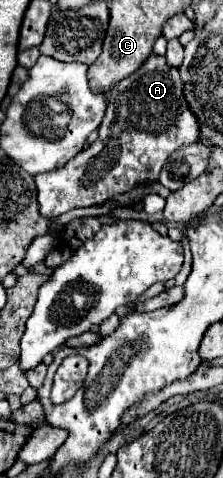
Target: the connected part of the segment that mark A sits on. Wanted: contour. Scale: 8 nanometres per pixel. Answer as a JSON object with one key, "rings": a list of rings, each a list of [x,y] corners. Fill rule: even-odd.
{"rings":[[[151,54],[145,64],[141,64],[141,70],[135,70],[129,78],[123,78],[117,82],[113,90],[107,94],[107,112],[99,126],[99,138],[89,144],[77,158],[69,160],[65,166],[51,170],[49,174],[37,174],[37,198],[39,198],[39,210],[41,216],[57,218],[73,208],[87,208],[95,204],[103,204],[119,194],[131,192],[135,186],[145,182],[157,182],[157,176],[167,160],[167,156],[177,150],[179,146],[187,146],[199,140],[199,126],[195,114],[189,110],[189,104],[183,96],[183,82],[179,76],[179,70],[173,70],[165,62],[165,56]]]}

